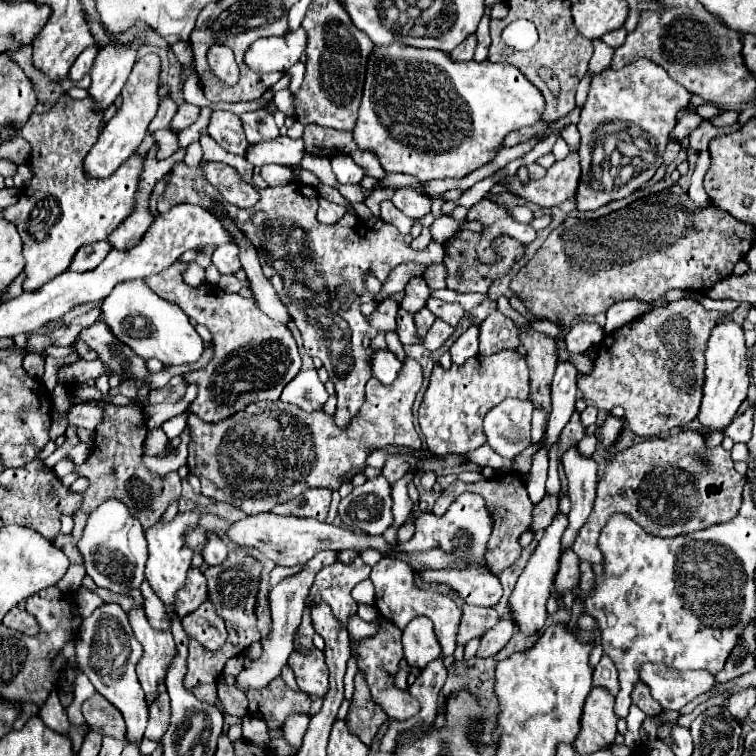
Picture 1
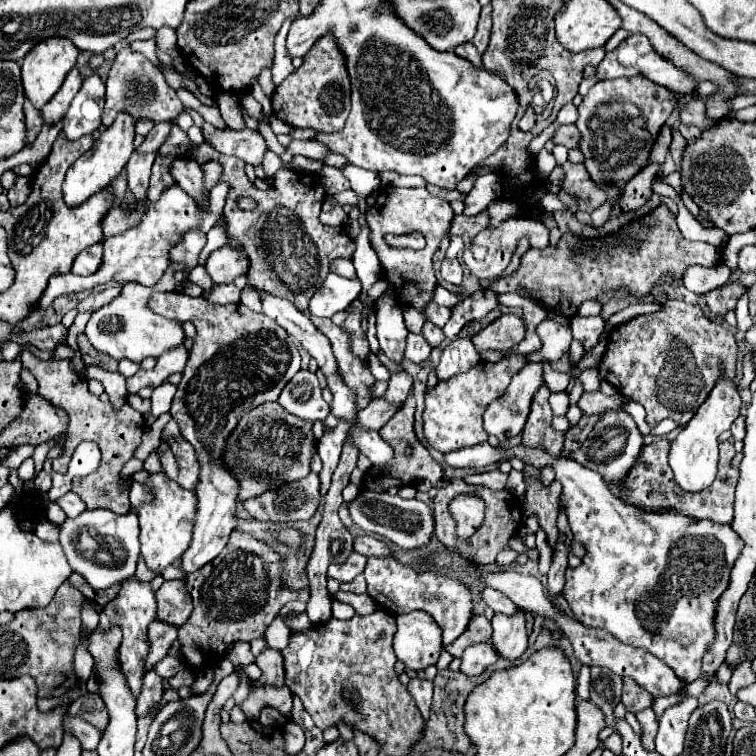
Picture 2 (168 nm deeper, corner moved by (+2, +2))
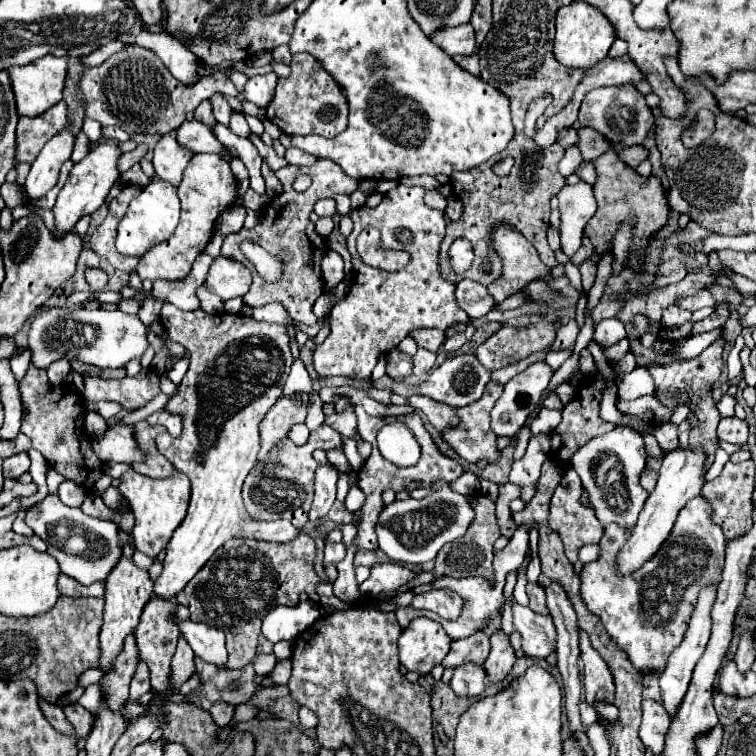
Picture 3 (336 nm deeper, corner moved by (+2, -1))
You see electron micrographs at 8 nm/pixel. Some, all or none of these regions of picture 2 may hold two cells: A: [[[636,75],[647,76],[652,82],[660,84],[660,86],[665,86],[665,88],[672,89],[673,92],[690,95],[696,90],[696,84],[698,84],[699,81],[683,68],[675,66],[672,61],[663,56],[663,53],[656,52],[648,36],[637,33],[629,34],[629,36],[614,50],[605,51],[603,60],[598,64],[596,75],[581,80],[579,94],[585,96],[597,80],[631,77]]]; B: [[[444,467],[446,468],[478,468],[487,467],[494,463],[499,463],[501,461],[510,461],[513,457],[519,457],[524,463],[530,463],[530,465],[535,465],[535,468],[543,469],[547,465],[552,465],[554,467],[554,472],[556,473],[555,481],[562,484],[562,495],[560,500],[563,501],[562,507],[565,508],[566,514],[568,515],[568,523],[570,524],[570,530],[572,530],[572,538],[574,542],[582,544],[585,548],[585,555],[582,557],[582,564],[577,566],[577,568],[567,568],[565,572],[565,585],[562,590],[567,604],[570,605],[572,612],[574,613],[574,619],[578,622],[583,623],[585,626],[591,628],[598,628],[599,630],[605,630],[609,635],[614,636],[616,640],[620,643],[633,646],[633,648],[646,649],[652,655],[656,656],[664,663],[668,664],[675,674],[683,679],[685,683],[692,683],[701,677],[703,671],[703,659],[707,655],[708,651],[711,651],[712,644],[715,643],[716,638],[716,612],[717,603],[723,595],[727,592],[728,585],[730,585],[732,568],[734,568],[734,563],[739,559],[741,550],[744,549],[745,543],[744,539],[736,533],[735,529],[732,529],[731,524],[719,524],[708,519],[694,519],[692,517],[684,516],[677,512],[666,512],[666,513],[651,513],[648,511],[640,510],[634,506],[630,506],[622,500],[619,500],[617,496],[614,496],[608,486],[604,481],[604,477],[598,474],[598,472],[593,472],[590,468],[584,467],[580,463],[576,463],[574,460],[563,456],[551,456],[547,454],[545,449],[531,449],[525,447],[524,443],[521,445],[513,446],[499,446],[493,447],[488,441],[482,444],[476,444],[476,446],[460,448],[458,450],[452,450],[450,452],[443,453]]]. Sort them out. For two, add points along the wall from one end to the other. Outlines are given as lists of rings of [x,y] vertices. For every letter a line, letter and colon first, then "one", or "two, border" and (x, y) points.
A: one
B: one

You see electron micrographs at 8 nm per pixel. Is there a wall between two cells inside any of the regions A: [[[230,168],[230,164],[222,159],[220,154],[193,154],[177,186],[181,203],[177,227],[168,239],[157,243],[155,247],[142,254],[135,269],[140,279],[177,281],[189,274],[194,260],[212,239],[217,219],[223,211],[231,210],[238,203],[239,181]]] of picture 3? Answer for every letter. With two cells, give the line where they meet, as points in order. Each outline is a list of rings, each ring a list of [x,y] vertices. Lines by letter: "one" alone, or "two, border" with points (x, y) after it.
A: one

